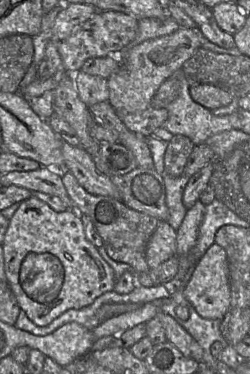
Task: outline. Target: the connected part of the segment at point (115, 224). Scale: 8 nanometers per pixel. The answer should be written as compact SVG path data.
M62 171L61 175L73 209L90 218L107 254L115 261L129 264L134 273L148 273L150 269L145 259L146 247L160 220L131 209L121 199L90 194L67 171Z

